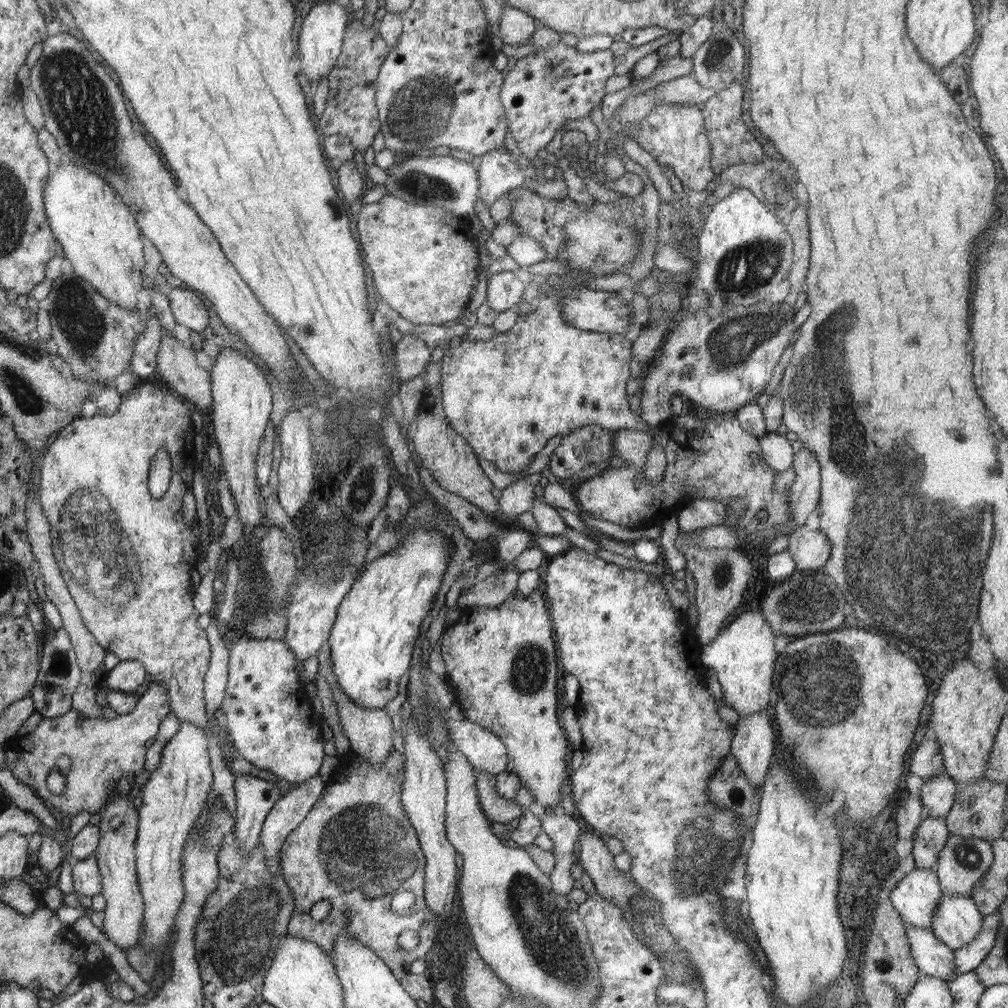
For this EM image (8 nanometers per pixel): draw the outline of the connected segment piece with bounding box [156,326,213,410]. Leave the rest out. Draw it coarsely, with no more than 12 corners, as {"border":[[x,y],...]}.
{"border":[[160,326],[162,378],[197,410],[213,404],[210,374]]}

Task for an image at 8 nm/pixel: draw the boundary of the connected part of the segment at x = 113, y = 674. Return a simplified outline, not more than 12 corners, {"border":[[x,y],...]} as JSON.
{"border":[[120,661],[109,670],[108,689],[135,693],[145,665]]}

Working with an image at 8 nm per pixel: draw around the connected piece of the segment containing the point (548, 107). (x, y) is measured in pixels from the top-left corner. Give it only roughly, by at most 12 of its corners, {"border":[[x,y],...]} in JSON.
{"border":[[560,42],[503,72],[500,104],[530,160],[602,104],[610,49]]}

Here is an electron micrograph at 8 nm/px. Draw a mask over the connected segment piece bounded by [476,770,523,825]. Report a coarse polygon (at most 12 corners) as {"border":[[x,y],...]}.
{"border":[[476,770],[484,815],[507,825],[523,814],[513,800],[500,798],[495,776]]}

